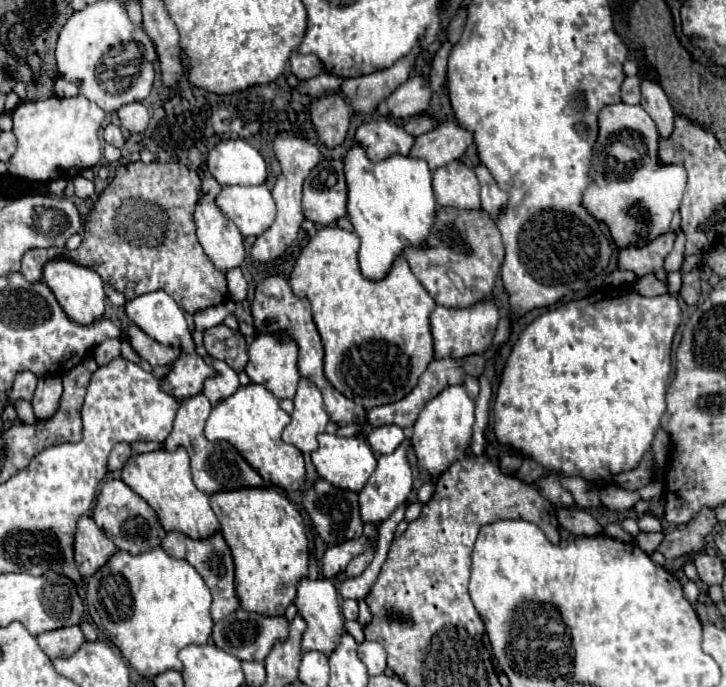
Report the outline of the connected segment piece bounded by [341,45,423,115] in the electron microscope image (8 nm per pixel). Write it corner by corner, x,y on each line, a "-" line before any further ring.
415,45
411,49
411,53
403,59
399,59
393,67
347,79
341,85
341,91
351,99
351,107
363,115
371,113
389,93
393,93
393,89
397,89
403,81
407,81
409,71
413,69
421,51
423,51
423,47

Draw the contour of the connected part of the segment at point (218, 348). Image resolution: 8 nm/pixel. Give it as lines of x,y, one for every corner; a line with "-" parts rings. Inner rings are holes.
215,325
205,331
205,349
213,359
225,361
233,371
245,371
249,361
245,337
225,325

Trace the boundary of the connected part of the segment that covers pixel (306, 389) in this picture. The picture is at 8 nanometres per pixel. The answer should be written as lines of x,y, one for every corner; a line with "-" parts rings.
301,377
293,403
295,409
291,413
291,423
283,431
283,441
295,445
303,453
313,453
317,449
315,437
325,431
329,415
323,407
321,393
311,379

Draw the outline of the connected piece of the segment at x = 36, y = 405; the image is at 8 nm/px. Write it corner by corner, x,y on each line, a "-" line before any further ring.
47,375
41,377
33,395
33,411
35,417
41,421
47,421
47,417
53,417
59,409
59,401
63,395
63,385
61,385
61,377
57,375

